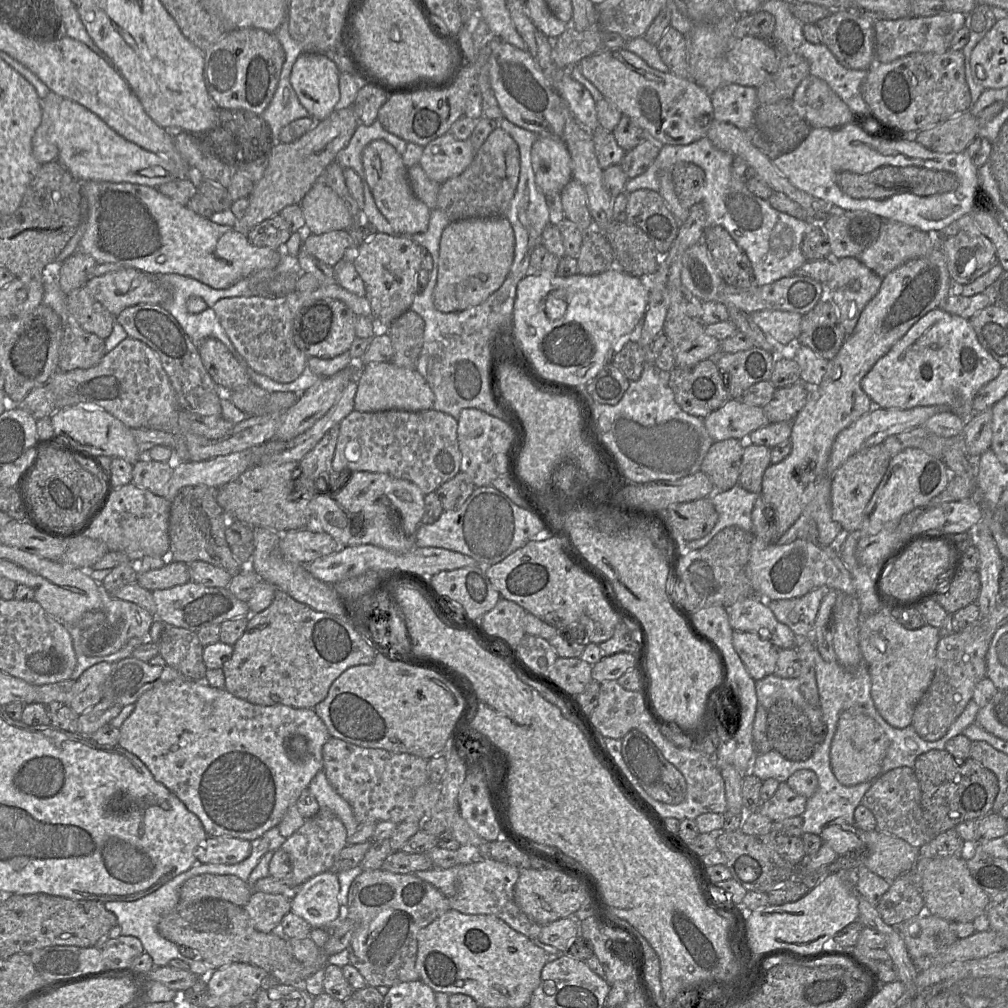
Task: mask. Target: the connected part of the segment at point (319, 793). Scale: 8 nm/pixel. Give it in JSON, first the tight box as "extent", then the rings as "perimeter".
{"extent":[308,770,359,836],"perimeter":[[[324,770],[314,776],[308,789],[316,798],[319,809],[328,810],[341,820],[348,836],[356,831],[359,823],[353,815],[352,808],[328,782]]]}

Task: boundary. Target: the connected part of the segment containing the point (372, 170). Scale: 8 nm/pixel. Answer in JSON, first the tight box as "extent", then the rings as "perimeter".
{"extent":[362,140,431,234],"perimeter":[[[373,140],[362,151],[363,168],[375,203],[392,227],[401,234],[425,232],[431,215],[428,206],[413,193],[408,176],[408,167],[402,156],[385,140]]]}

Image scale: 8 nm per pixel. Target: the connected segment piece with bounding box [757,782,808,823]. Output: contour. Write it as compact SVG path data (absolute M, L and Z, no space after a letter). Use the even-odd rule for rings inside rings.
M780 782L774 795L766 801L761 801L757 810L776 823L786 818L801 816L807 800L791 789L787 782Z

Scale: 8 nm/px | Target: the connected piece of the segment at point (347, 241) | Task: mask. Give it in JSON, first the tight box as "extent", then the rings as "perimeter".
{"extent":[302,230,351,266],"perimeter":[[[334,230],[315,235],[309,233],[302,242],[302,248],[317,260],[336,266],[351,247],[351,236],[347,230]]]}

